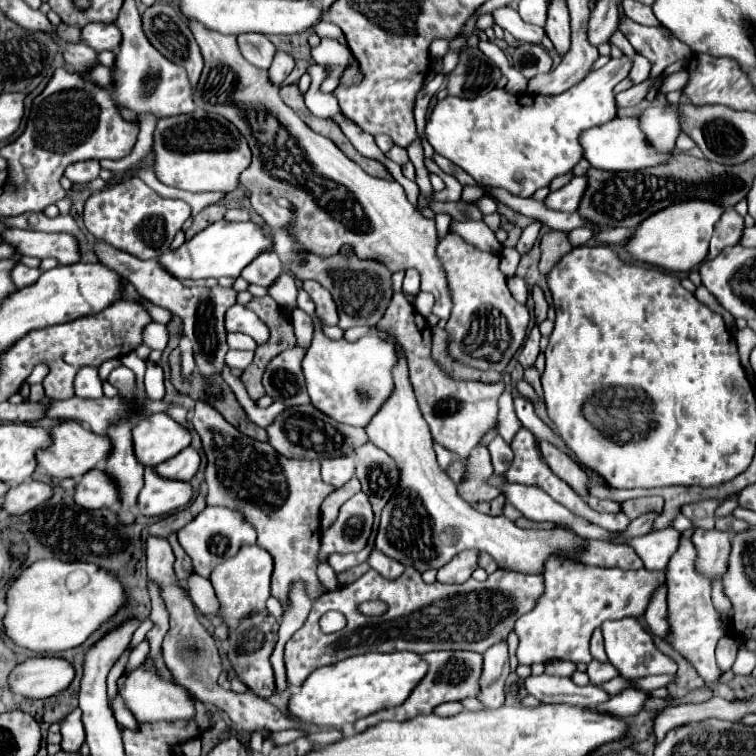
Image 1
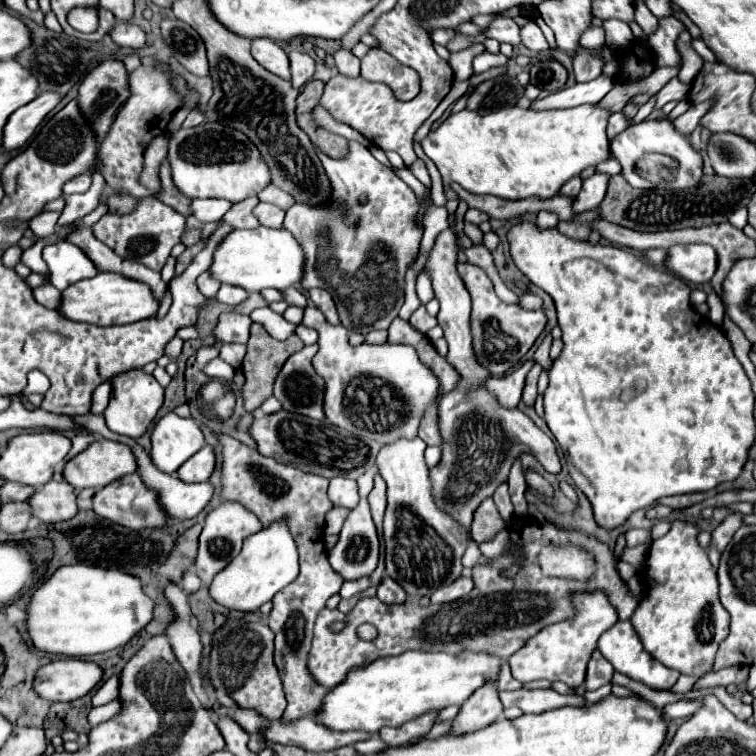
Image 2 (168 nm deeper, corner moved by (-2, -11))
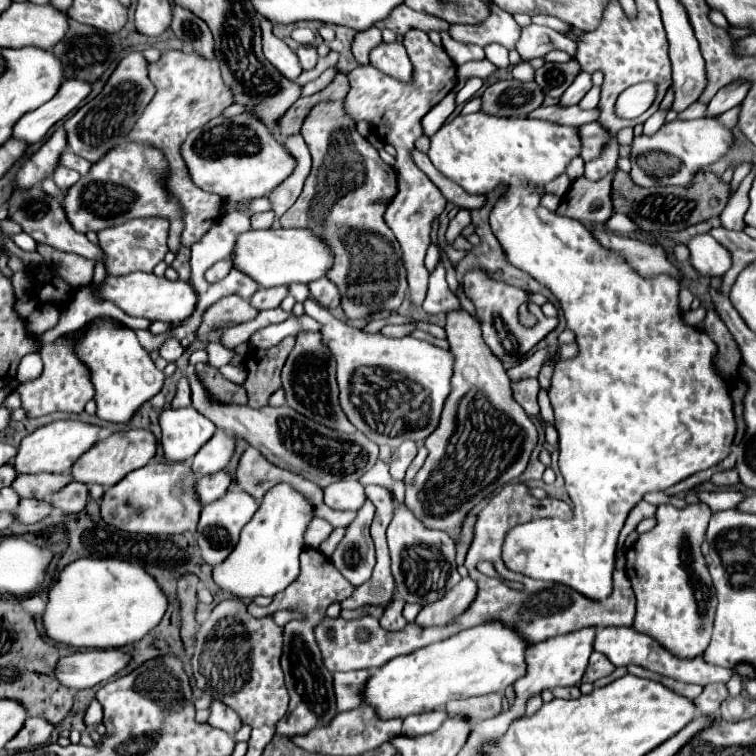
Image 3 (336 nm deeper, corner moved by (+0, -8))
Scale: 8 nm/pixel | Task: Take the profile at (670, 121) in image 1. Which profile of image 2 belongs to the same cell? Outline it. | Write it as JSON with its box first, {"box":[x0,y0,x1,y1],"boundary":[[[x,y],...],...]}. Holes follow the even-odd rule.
{"box":[673,100,715,134],"boundary":[[[715,100],[701,102],[701,104],[693,104],[683,116],[679,116],[679,118],[673,122],[675,128],[677,128],[679,132],[687,132],[687,134],[691,134],[691,132],[697,128],[697,124],[701,122],[701,118],[703,118],[713,106],[715,106]]]}

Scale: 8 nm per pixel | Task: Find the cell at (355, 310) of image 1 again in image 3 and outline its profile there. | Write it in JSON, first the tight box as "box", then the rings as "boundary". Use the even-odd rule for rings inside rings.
{"box":[279,101,407,321],"boundary":[[[341,101],[319,103],[305,119],[301,135],[311,151],[313,167],[299,199],[279,217],[281,227],[309,229],[329,245],[333,267],[327,277],[339,287],[349,321],[367,319],[385,309],[397,311],[407,295],[407,269],[401,245],[383,217],[387,203],[397,195],[395,169],[355,131],[355,121],[345,117]]]}

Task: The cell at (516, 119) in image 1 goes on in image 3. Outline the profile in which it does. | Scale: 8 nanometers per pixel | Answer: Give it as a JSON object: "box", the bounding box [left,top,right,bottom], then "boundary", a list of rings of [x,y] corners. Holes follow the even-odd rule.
{"box":[429,113,581,195],"boundary":[[[485,113],[457,115],[433,137],[429,149],[431,163],[451,181],[471,195],[485,195],[497,187],[533,185],[545,187],[563,175],[573,157],[581,155],[577,127],[559,125],[529,117],[491,117]]]}

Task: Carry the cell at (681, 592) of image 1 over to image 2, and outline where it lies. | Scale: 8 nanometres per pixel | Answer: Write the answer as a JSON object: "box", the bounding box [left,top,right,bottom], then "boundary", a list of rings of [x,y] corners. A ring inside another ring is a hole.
{"box":[631,520,729,676],"boundary":[[[675,520],[671,524],[671,530],[663,538],[657,538],[651,542],[643,572],[641,570],[637,572],[637,576],[645,584],[645,592],[635,614],[631,616],[631,624],[637,636],[641,638],[645,650],[667,668],[673,668],[673,670],[679,670],[681,674],[691,674],[691,676],[701,676],[711,670],[717,646],[729,632],[729,616],[719,602],[717,572],[707,558],[707,550],[703,550],[697,542],[699,532],[701,528],[695,522]]]}

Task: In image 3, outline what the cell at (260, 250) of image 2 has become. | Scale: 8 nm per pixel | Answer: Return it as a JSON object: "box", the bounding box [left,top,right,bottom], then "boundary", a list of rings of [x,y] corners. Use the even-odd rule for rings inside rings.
{"box":[231,227,333,287],"boundary":[[[281,227],[281,229],[265,229],[265,231],[249,229],[241,233],[235,243],[231,261],[235,269],[251,277],[261,287],[277,287],[277,285],[291,285],[291,283],[307,285],[309,281],[323,277],[333,263],[333,255],[329,247],[311,231]]]}

